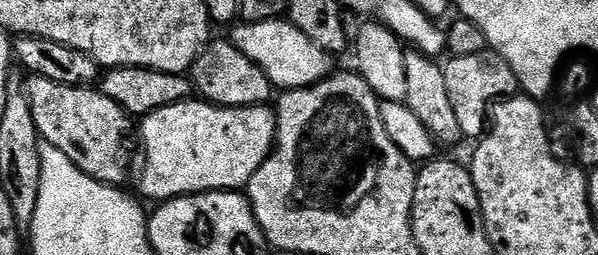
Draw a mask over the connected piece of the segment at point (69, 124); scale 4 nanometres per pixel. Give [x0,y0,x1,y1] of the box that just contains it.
[24,76,135,187]

